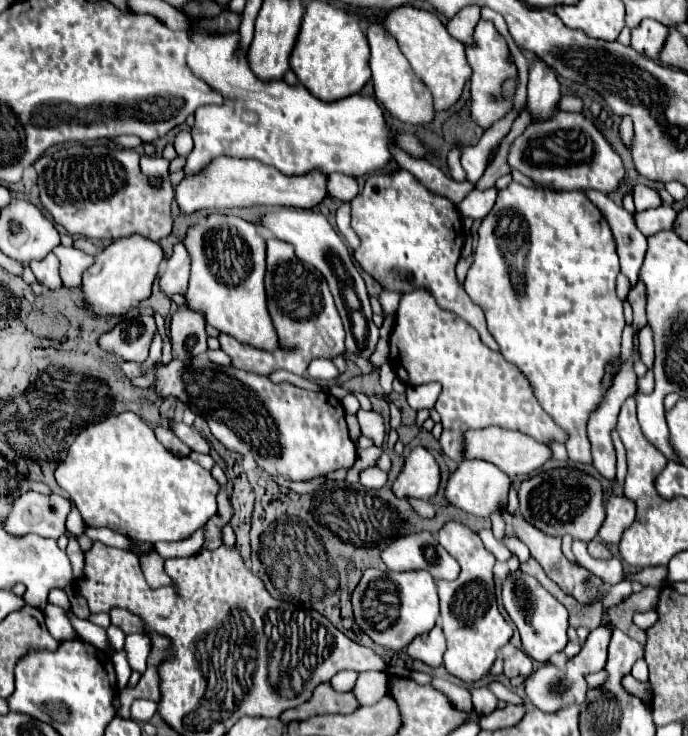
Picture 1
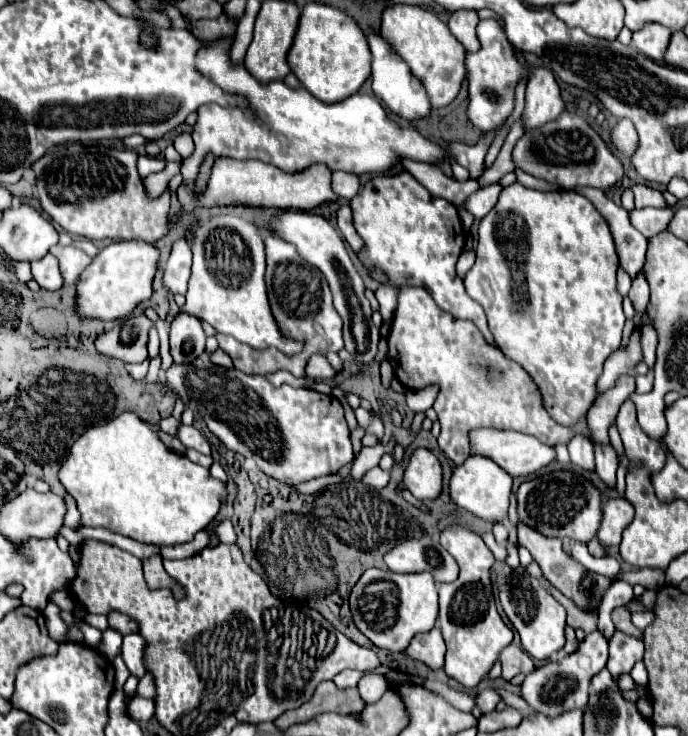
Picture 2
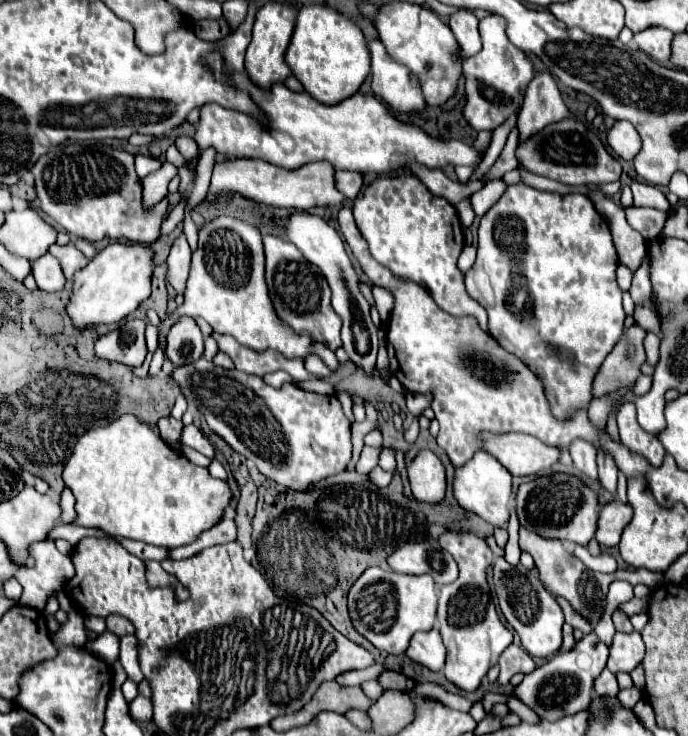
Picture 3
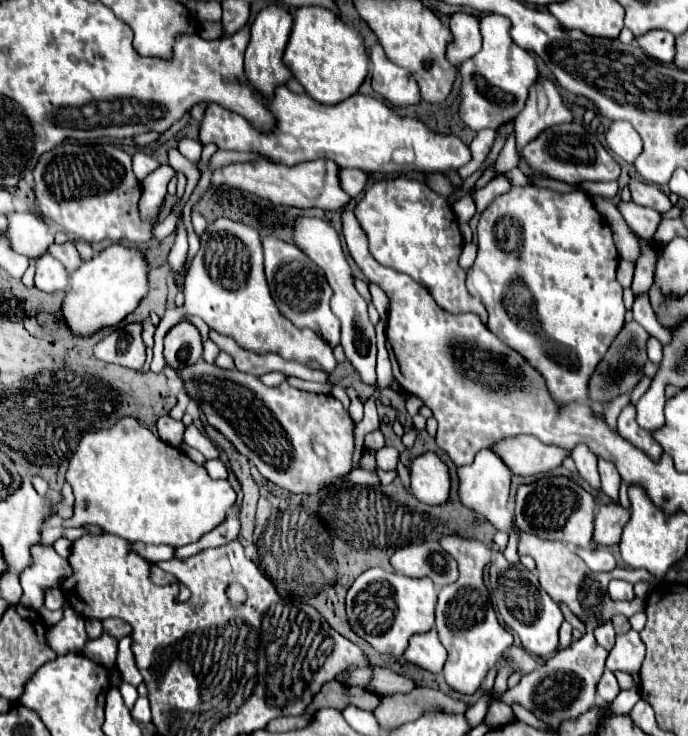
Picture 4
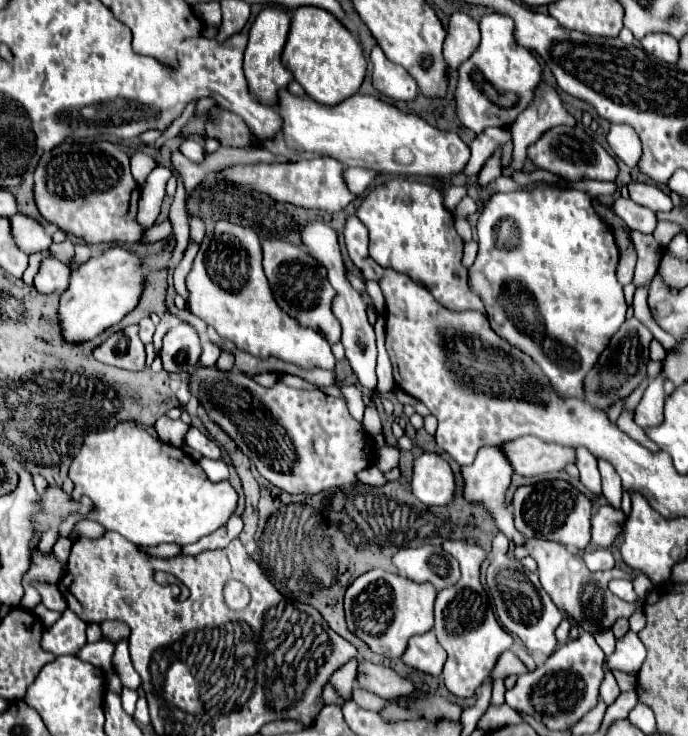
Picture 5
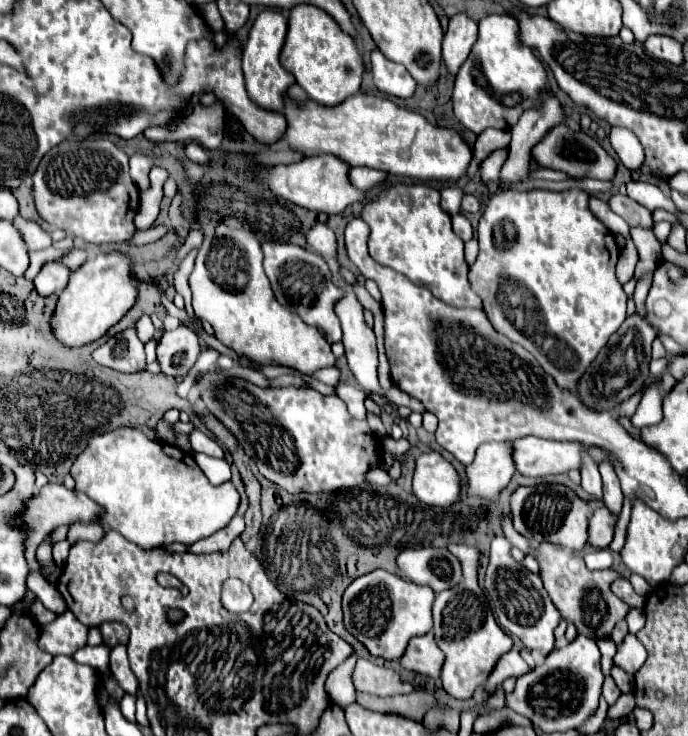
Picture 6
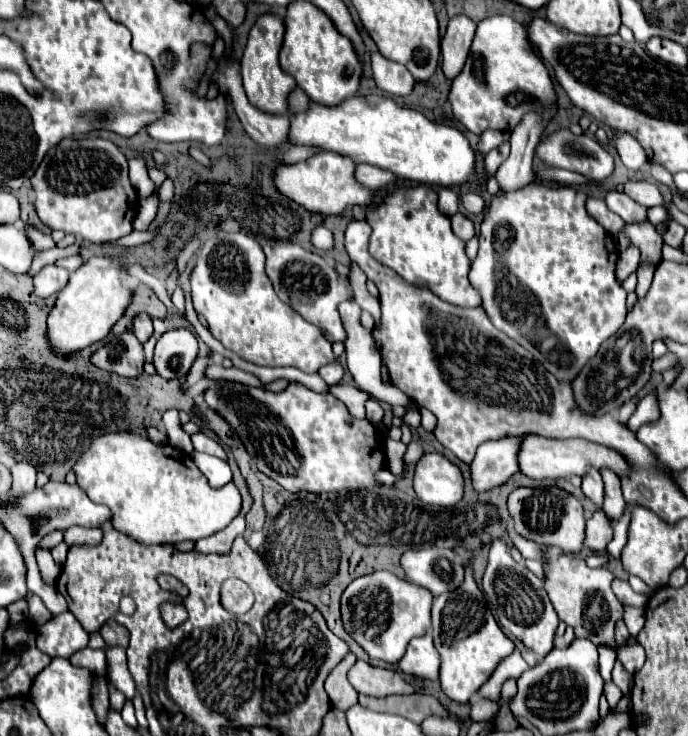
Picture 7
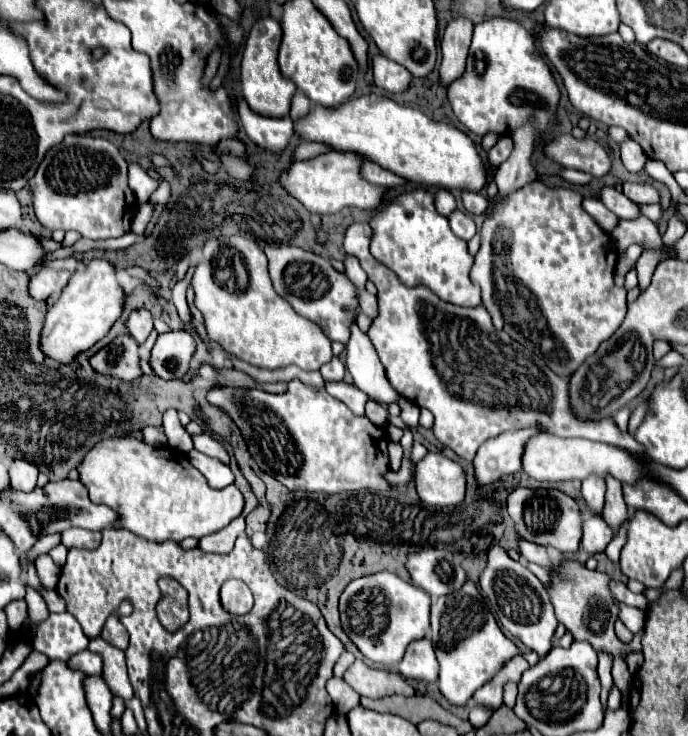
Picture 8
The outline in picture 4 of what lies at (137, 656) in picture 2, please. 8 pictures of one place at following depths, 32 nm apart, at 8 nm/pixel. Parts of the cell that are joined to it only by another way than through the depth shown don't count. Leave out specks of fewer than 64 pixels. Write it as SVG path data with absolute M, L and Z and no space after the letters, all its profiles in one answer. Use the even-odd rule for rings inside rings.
M122 638L118 642L118 654L116 654L116 668L122 674L122 682L138 686L142 682L142 676L132 662L132 650L130 650L130 638Z

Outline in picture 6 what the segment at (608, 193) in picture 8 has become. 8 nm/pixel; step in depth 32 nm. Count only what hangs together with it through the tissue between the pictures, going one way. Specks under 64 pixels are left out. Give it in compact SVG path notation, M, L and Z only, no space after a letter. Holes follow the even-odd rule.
M610 194L608 206L610 206L612 212L622 216L628 222L628 226L642 226L642 228L654 226L650 210L640 206L640 204L636 204L632 198L628 198L624 194Z

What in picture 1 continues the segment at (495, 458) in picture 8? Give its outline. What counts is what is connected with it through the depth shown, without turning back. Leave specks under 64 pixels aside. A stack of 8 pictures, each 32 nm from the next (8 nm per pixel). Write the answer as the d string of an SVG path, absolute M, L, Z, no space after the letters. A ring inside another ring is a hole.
M464 460L456 472L452 472L446 488L446 498L452 506L462 508L474 516L490 518L492 514L500 514L508 506L508 490L510 490L510 476L504 474L498 466L486 460Z

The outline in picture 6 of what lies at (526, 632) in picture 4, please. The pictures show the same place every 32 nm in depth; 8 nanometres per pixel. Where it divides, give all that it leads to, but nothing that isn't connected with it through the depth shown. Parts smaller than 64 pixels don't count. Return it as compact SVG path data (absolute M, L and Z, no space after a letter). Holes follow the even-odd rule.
M504 536L492 540L490 562L484 576L484 590L498 624L506 632L522 640L522 644L534 656L536 665L542 664L554 648L554 630L560 622L560 614L556 612L552 600L548 600L548 594L540 584L540 576L532 574L522 562L516 562L510 556L510 542Z

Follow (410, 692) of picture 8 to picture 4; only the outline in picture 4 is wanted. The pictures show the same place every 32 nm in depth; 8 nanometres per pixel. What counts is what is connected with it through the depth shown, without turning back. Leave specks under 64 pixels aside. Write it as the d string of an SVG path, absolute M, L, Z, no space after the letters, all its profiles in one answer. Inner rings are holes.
M374 668L372 674L372 688L378 692L378 696L390 696L390 694L408 694L414 690L414 682L396 674L390 668Z

